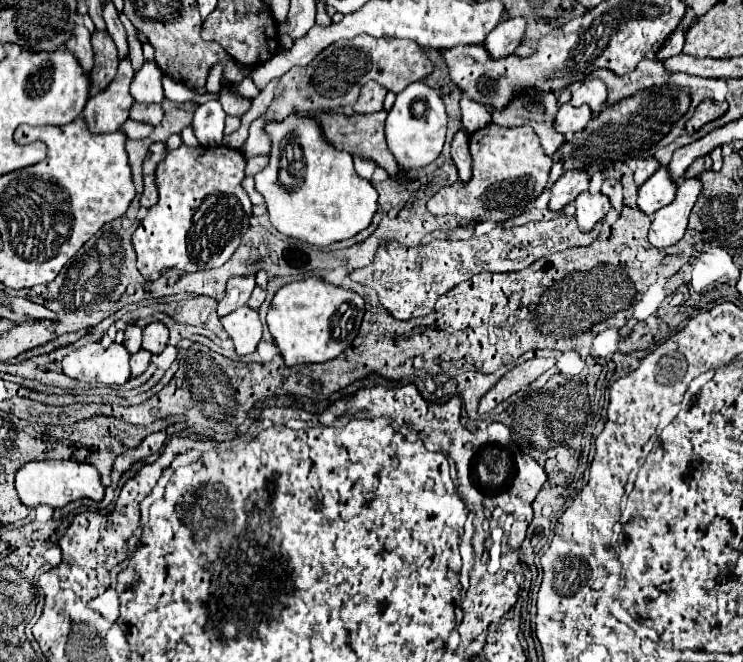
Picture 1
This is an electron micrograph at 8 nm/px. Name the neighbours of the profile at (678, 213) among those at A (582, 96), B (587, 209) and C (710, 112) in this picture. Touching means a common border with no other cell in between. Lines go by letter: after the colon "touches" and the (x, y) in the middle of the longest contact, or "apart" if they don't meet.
A: apart
B: apart
C: apart

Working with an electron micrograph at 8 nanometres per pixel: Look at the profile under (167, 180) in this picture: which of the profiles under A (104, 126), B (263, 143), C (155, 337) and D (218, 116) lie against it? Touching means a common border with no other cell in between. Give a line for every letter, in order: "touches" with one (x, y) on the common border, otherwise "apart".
A: apart
B: touches (243, 154)
C: apart
D: touches (210, 146)

